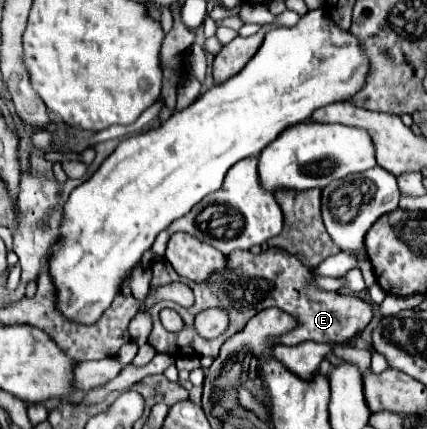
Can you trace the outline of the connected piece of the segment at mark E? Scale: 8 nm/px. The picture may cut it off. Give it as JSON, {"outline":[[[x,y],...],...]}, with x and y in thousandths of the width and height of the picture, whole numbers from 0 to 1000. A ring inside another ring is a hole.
{"outline":[[[632,576],[623,590],[604,590],[590,594],[585,585],[548,585],[534,599],[534,618],[520,636],[506,636],[492,646],[487,660],[436,660],[450,683],[454,683],[454,711],[445,720],[431,720],[403,702],[375,702],[370,711],[356,716],[356,744],[361,744],[361,767],[347,786],[347,800],[370,818],[370,823],[389,823],[403,832],[468,832],[468,828],[487,828],[487,832],[506,832],[515,804],[543,786],[548,776],[567,772],[571,758],[581,753],[585,739],[595,739],[604,725],[623,720],[623,716],[651,716],[670,730],[679,730],[684,739],[693,739],[698,762],[684,767],[679,776],[646,786],[642,800],[660,800],[660,804],[698,804],[707,795],[745,795],[745,800],[773,800],[773,795],[792,795],[806,800],[820,786],[829,786],[843,767],[852,767],[867,744],[876,739],[871,730],[871,706],[843,697],[838,688],[806,688],[806,683],[782,683],[782,678],[759,678],[745,674],[735,664],[731,636],[726,627],[717,627],[717,618],[707,618],[689,594],[670,590],[665,580],[642,580]],[[398,716],[407,725],[417,725],[417,734],[431,744],[431,767],[417,776],[398,776],[379,762],[370,730]],[[492,716],[520,716],[539,730],[539,758],[529,767],[529,776],[520,776],[515,786],[482,795],[473,790],[454,762],[450,762],[450,744],[459,730],[492,720]]]}

